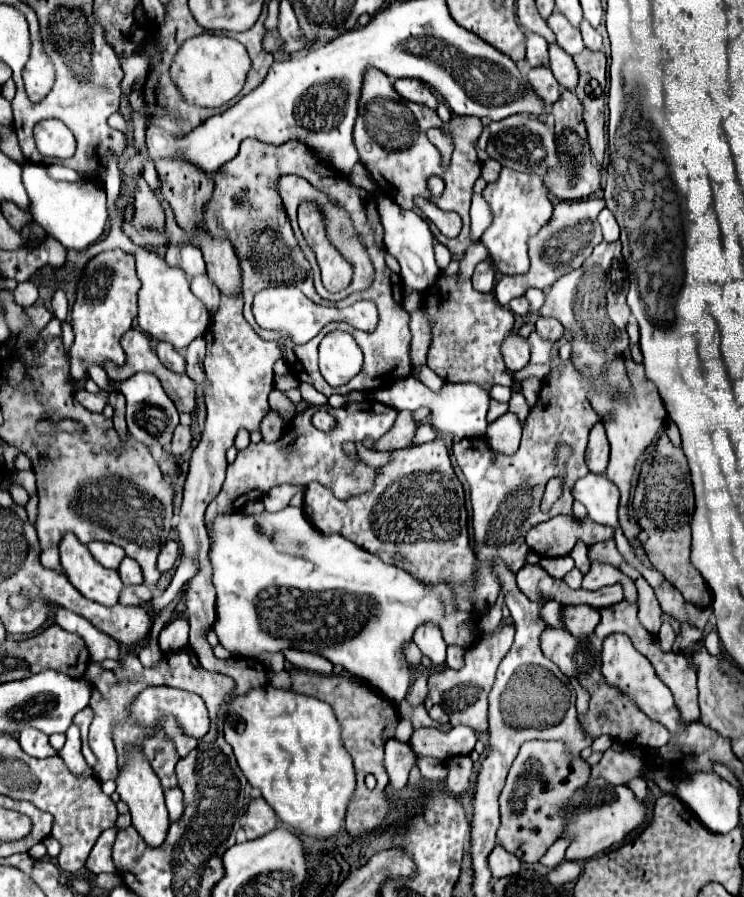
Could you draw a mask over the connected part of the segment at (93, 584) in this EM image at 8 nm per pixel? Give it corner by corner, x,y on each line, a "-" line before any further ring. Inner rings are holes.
70,532
62,538
58,548
60,548
60,564
62,564
62,568
64,568
66,576
68,576
68,580
72,582
72,586
76,590
80,590
82,596
86,596
86,598
90,598
94,602
100,602
104,606
114,606
118,602
118,594
124,588
124,584
122,584
116,570
108,570
102,564
98,564
94,560
94,556
88,552
88,548

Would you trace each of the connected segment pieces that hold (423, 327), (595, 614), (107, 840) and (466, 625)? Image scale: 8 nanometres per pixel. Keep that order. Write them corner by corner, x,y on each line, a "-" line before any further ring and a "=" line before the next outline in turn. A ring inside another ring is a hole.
416,310
410,316
410,332
412,332
412,342
410,342
410,358
414,366
414,378
418,378
420,366
426,364
426,354
430,348
430,322
424,318
422,310
=
584,604
582,606
564,606
562,618
564,618
568,632
574,638
580,638
580,636
590,636
590,632
594,632
594,628
598,626
598,620
600,620
600,612
596,608
584,606
=
110,828
106,830
104,834
100,834
98,842
94,844
88,860
86,860
86,868
92,872
92,874
102,874
102,872
110,872
110,874
116,874
118,871
114,868
114,862
112,862
112,856
110,856
110,848
114,844
114,838
116,838
116,828
=
286,506
280,512
260,514
218,514
212,522
208,560
212,564
212,584
216,588
216,624
220,644
240,656
260,652
284,652
288,648
320,654
332,664
340,664
352,678
364,682
380,696
398,706
410,688
410,664
402,646
422,624
436,624
446,644
468,648
476,640
478,626
472,614
460,612
448,584
422,584
406,570
382,562
362,550
342,534
318,532
302,508

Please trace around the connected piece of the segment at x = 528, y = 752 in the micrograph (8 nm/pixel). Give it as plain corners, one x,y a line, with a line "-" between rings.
528,740
522,744
510,772
506,778
506,786
500,794
500,818
502,824
498,828
498,842
508,852
516,854
522,862
538,862
546,850
564,834
566,830
566,814
568,814
568,802
572,800
574,792
578,788
584,788
590,776
590,766
580,756
570,756
566,752
566,744
558,740

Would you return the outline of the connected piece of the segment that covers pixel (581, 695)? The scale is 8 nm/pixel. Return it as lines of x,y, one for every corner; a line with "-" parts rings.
570,678
570,684
574,686
574,690
576,690
576,694
578,694
578,700
576,700
576,710
578,710
578,714
586,714
586,710
588,710
588,694
584,692
582,686
578,686
578,680

